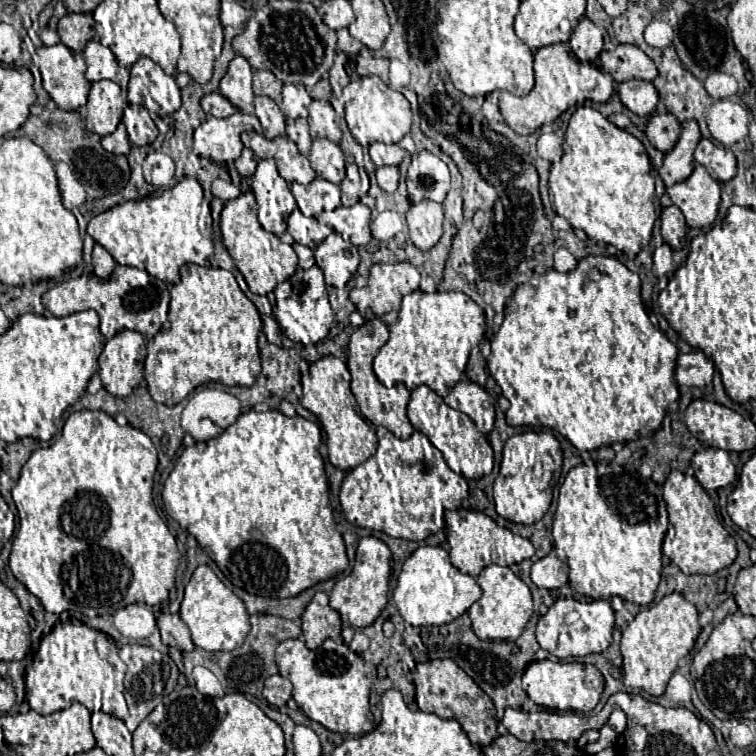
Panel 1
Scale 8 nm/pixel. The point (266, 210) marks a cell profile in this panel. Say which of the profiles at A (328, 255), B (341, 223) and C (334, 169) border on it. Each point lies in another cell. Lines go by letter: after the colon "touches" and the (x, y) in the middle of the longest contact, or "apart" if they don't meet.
A: apart
B: apart
C: apart

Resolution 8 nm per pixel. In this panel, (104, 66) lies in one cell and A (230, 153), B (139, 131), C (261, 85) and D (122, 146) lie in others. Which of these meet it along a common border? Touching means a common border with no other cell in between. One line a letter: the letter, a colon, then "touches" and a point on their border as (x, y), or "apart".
A: apart
B: apart
C: apart
D: apart

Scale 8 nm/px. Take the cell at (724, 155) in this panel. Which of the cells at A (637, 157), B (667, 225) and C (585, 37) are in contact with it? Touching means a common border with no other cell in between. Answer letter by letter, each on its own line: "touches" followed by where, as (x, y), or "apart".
A: apart
B: apart
C: apart

